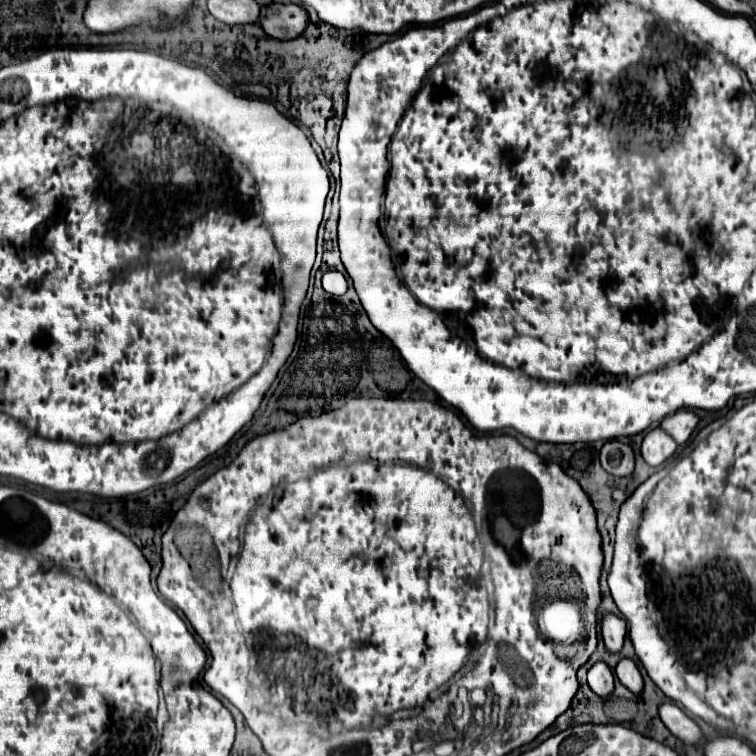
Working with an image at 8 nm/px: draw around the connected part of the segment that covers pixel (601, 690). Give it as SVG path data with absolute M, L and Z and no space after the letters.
M595 662L587 670L587 684L597 696L609 696L613 692L613 670L605 662Z

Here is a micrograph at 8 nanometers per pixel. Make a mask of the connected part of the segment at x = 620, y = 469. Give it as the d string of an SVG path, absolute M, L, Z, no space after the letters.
M609 440L601 448L601 466L613 474L613 476L629 476L633 472L633 450L619 442L619 440Z

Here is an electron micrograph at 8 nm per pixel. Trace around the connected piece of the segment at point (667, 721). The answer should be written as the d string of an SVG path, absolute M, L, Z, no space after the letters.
M661 704L659 718L679 740L683 740L687 744L699 744L701 728L675 704Z

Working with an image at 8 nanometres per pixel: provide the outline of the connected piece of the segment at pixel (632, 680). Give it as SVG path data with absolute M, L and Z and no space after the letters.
M621 658L615 666L615 674L617 678L621 680L623 686L627 686L633 694L641 694L641 688L643 688L643 678L635 666L633 660L629 658Z

